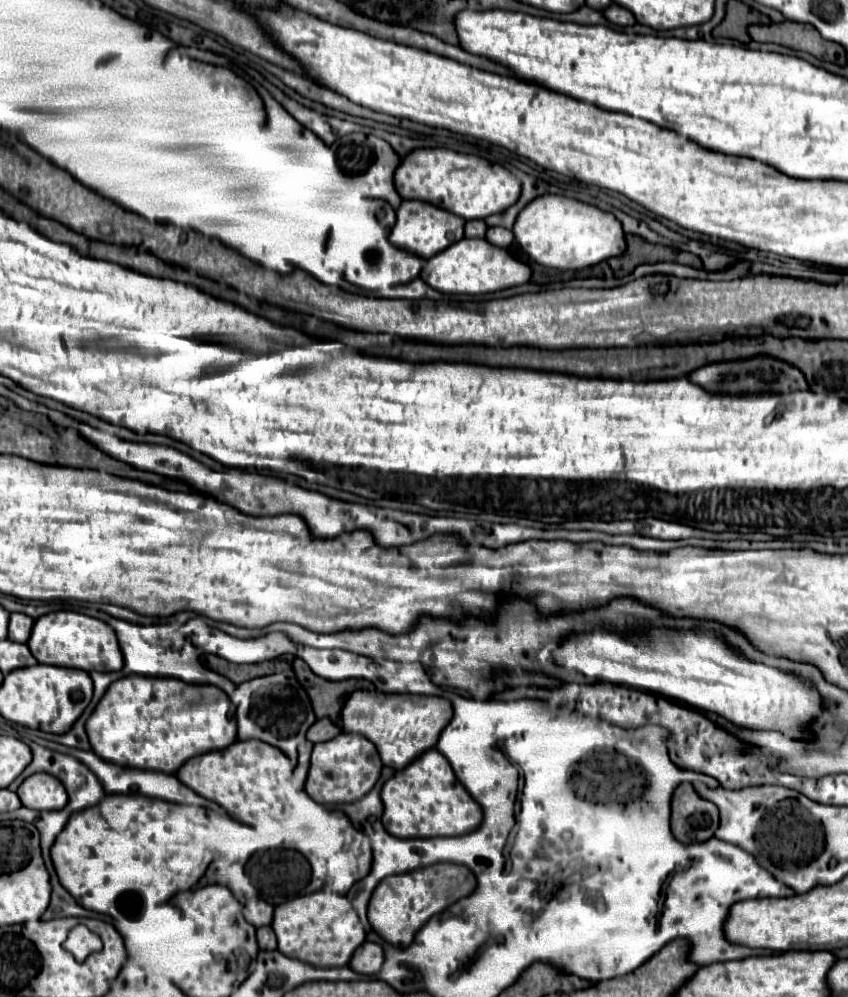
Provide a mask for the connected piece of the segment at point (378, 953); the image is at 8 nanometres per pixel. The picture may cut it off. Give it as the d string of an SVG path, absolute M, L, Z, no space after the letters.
M362 943L352 959L350 959L350 969L354 969L356 973L362 973L362 975L376 975L384 965L384 951L378 943Z

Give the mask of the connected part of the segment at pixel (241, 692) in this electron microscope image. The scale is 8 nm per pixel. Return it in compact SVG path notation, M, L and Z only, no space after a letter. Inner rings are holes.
M276 673L238 685L232 699L236 703L238 739L258 739L268 745L274 745L280 751L284 751L292 759L292 763L296 763L296 747L306 739L306 731L316 721L310 699L302 685L294 677Z

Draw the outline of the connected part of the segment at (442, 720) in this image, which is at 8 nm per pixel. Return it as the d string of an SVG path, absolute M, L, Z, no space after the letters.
M356 691L342 709L342 731L360 733L370 739L386 767L404 769L418 755L432 749L442 729L452 719L452 705L442 697L426 695L386 695L376 691Z

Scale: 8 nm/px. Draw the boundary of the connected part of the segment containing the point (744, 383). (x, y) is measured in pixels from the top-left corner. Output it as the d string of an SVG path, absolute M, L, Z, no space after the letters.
M754 357L746 361L726 361L726 363L710 363L694 373L688 379L710 393L784 393L796 389L808 389L804 375L784 361L776 361L772 357Z

